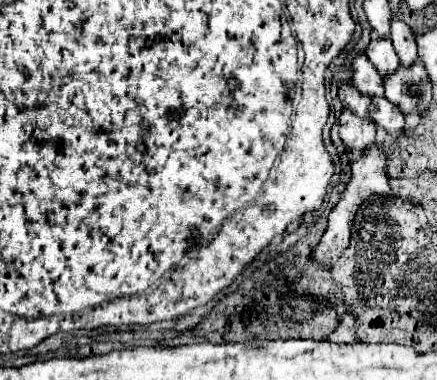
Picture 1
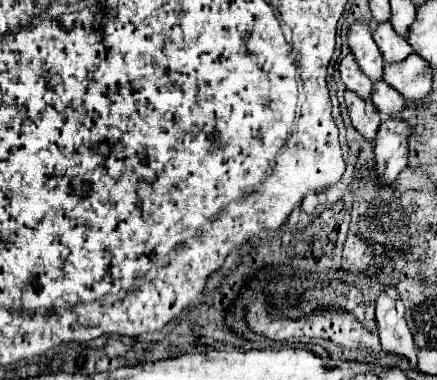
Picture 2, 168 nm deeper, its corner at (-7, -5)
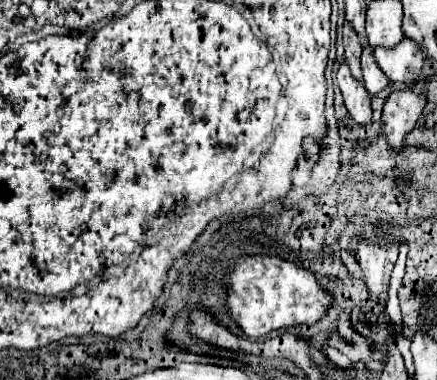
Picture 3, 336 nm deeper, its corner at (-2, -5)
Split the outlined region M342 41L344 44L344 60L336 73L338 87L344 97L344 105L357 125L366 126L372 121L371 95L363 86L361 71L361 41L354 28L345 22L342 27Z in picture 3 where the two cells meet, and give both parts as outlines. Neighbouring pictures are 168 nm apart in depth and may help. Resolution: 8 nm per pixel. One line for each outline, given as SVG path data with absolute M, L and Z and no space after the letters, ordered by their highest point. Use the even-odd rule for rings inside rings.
M345 22L344 27L342 27L342 41L344 41L344 60L348 64L350 74L354 76L356 81L363 84L361 54L364 48L362 48L361 41L350 23Z
M342 60L334 78L344 97L344 105L357 125L366 126L372 121L371 95L365 86L350 74L348 64Z

